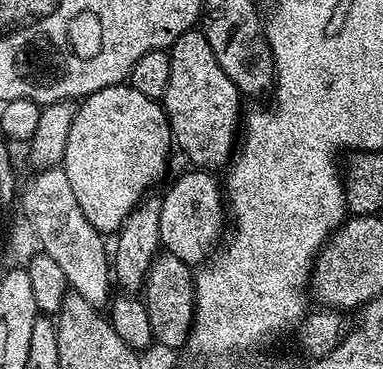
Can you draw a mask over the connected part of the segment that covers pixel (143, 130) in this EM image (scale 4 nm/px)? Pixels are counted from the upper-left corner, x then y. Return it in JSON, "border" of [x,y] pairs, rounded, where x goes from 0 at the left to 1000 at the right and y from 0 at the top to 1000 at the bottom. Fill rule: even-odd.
{"border":[[[334,225],[285,230],[204,285],[198,322],[188,322],[188,344],[178,355],[178,398],[157,447],[172,466],[188,520],[230,602],[266,637],[298,637],[350,558],[431,474],[433,444],[444,436],[444,404],[449,415],[444,336],[420,282],[386,257],[366,257],[366,247]]]}

